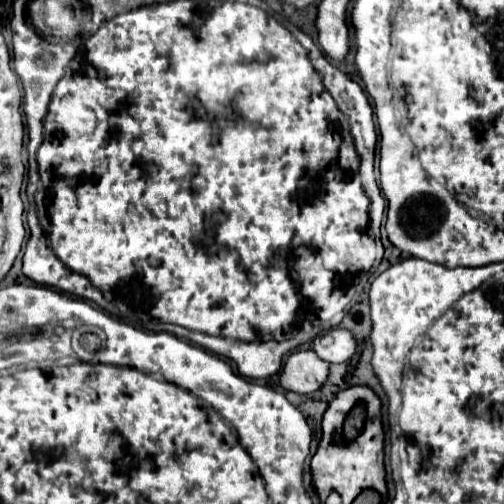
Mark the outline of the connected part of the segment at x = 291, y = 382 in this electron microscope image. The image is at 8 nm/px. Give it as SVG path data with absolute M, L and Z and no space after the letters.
M313 349L291 353L281 373L281 385L295 393L317 391L329 375L329 363L317 359Z

